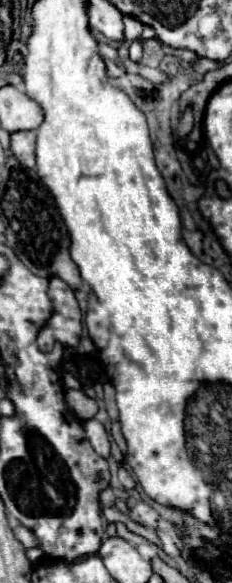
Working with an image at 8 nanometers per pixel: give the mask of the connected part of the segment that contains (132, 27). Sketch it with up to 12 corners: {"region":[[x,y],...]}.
{"region":[[125,16],[125,40],[141,36],[143,24]]}

